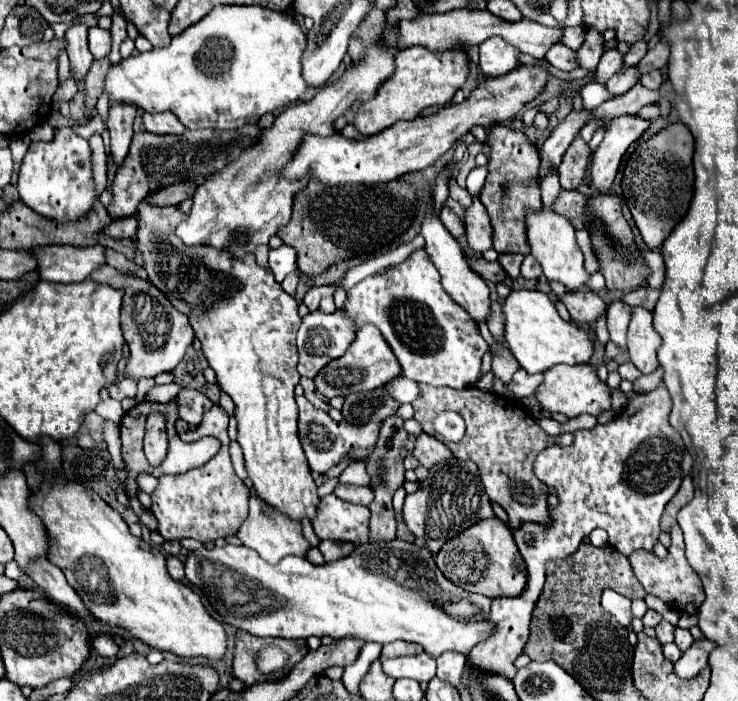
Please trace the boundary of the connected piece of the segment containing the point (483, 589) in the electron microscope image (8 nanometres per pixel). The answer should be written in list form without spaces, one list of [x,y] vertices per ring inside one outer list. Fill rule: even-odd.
[[[497,517],[475,523],[461,535],[449,539],[435,557],[435,563],[443,575],[457,587],[469,593],[481,593],[485,597],[517,597],[527,587],[527,567],[519,555],[511,529]]]

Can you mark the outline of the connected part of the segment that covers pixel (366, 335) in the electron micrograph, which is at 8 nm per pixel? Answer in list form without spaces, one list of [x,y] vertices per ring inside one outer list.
[[[367,323],[357,331],[355,341],[349,345],[345,355],[341,359],[333,359],[333,363],[329,363],[329,367],[325,367],[325,371],[321,371],[315,377],[315,385],[317,385],[317,393],[321,393],[325,399],[331,399],[337,395],[345,397],[355,391],[377,389],[377,387],[389,383],[391,379],[395,379],[397,375],[401,375],[401,365],[395,359],[389,343],[383,339],[383,335],[381,335],[381,331],[377,331],[377,327]]]

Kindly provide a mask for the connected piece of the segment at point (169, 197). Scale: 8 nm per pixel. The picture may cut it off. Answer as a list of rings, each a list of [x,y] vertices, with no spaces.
[[[175,183],[171,187],[161,189],[157,195],[149,197],[149,203],[153,205],[179,205],[181,201],[189,199],[195,193],[193,183]]]

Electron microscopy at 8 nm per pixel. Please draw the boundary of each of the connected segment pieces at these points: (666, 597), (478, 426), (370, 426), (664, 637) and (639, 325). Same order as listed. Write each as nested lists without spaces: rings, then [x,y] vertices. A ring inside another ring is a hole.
[[[675,525],[671,529],[671,545],[667,549],[667,557],[659,559],[655,553],[651,551],[633,551],[629,555],[629,563],[633,567],[635,577],[639,579],[639,583],[643,585],[643,589],[655,597],[659,597],[663,603],[667,603],[673,609],[685,611],[695,615],[699,605],[705,599],[703,587],[701,587],[701,579],[695,575],[695,571],[689,567],[687,559],[685,559],[685,545],[683,545],[683,533],[679,529],[679,525]]]
[[[421,385],[421,399],[413,403],[415,407],[415,419],[421,423],[423,431],[443,441],[457,459],[471,459],[479,467],[481,481],[485,485],[485,491],[491,501],[499,503],[507,515],[507,525],[511,529],[519,529],[523,523],[539,523],[547,525],[549,521],[549,505],[547,505],[547,485],[541,483],[533,473],[533,461],[539,451],[551,445],[571,445],[573,433],[563,433],[557,437],[551,437],[545,433],[537,421],[519,407],[517,401],[499,397],[493,393],[485,393],[477,387],[467,389],[449,389],[449,387],[429,387]],[[441,411],[455,411],[463,417],[467,431],[465,437],[457,443],[443,439],[433,429],[433,419]]]
[[[305,395],[297,397],[297,405],[299,405],[299,437],[301,437],[301,445],[303,451],[307,455],[309,467],[313,471],[327,471],[335,465],[339,465],[345,459],[355,459],[355,461],[363,461],[367,463],[369,453],[373,451],[377,437],[379,437],[379,427],[381,423],[365,423],[365,425],[351,425],[349,421],[331,421],[331,417],[323,411],[313,407]]]
[[[661,621],[657,627],[655,627],[655,631],[657,631],[657,639],[665,645],[665,643],[673,643],[673,631],[675,631],[675,627],[669,623],[669,621]]]
[[[635,307],[627,331],[627,351],[631,363],[643,375],[649,375],[659,367],[657,361],[659,347],[661,347],[661,337],[653,329],[653,315],[647,309]]]

